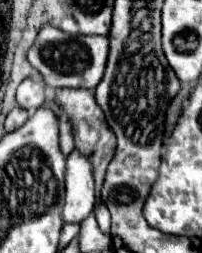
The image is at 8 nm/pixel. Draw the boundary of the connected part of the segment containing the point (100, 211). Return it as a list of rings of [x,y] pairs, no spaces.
[[[98,201],[92,211],[94,211],[94,215],[96,215],[96,221],[98,221],[98,225],[100,225],[100,231],[108,235],[108,233],[110,233],[110,213],[108,213],[108,209],[104,207],[102,201]]]

